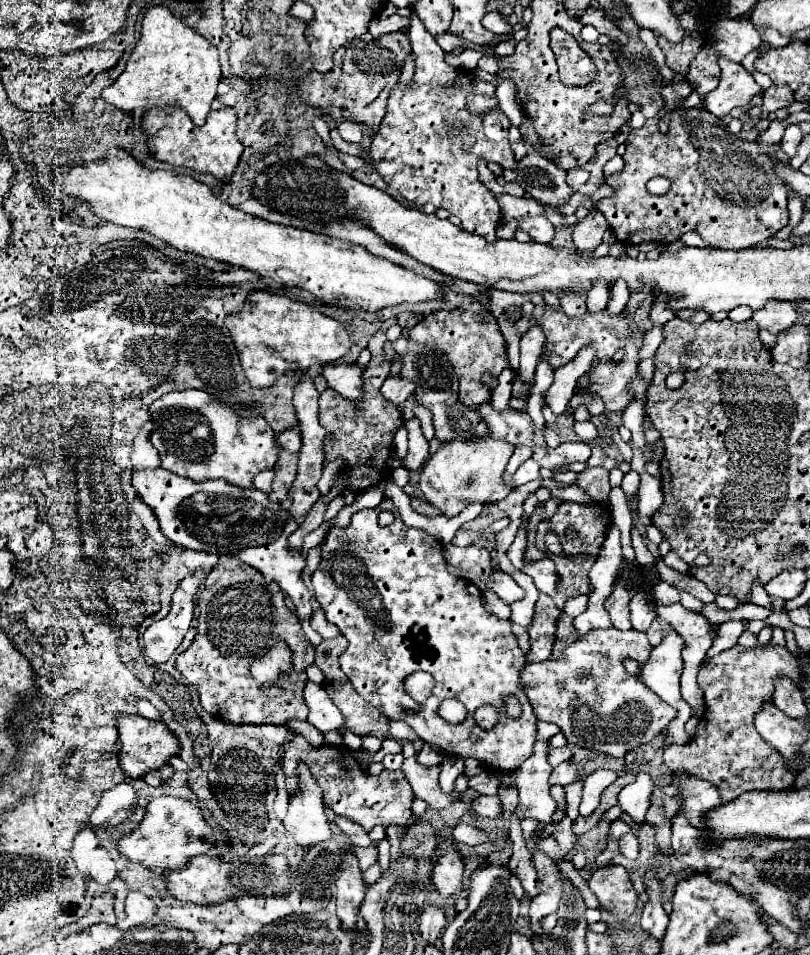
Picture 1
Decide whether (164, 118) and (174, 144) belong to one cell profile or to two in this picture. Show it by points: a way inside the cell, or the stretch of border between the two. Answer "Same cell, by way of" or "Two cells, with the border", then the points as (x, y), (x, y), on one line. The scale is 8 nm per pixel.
Same cell, by way of (175, 130)

